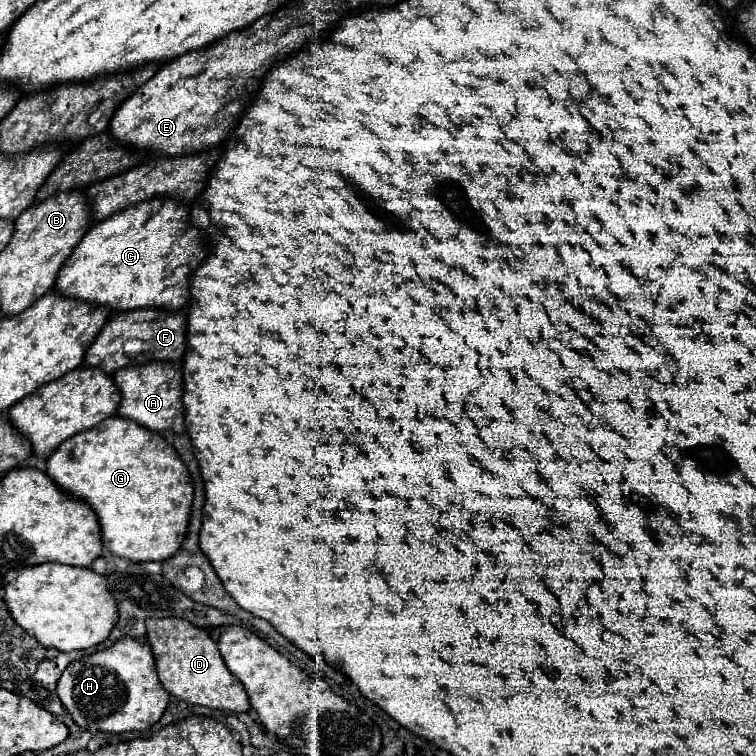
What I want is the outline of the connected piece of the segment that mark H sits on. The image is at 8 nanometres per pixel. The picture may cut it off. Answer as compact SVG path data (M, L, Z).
M118 639L112 647L70 663L58 679L56 693L74 723L92 733L144 731L162 717L170 699L158 681L150 645L136 639Z

